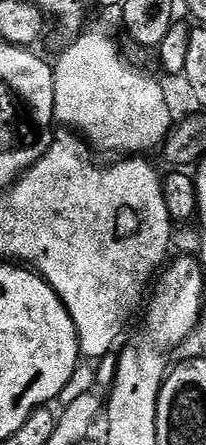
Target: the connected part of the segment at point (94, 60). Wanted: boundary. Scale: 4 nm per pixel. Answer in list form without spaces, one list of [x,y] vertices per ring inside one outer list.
[[[83,32],[75,36],[74,41],[62,53],[54,66],[54,116],[57,124],[67,125],[67,130],[81,135],[95,150],[103,149],[114,155],[138,155],[142,149],[153,145],[161,146],[170,136],[170,105],[166,102],[166,93],[158,81],[153,81],[146,73],[141,73],[124,58],[118,57],[118,45],[106,33]]]

